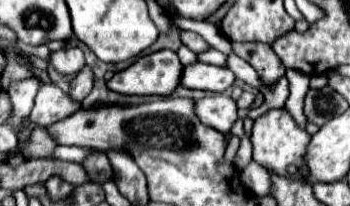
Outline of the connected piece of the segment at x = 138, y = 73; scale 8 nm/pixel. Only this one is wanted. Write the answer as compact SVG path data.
M163 49L139 57L129 69L115 73L107 87L123 95L169 97L179 87L181 73L183 65L177 53Z

